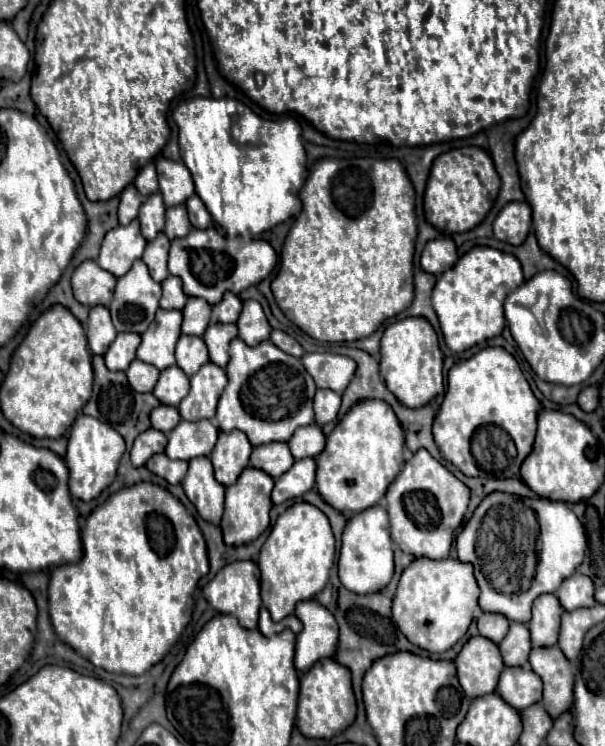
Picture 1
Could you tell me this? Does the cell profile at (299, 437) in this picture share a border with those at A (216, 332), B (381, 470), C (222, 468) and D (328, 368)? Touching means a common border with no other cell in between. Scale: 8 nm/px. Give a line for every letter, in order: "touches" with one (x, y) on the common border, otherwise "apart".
A: apart
B: touches (323, 448)
C: apart
D: apart

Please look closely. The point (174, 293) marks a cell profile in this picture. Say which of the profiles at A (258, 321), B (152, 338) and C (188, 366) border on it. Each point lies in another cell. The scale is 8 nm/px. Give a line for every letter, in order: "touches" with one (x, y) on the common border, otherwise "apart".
A: apart
B: touches (170, 309)
C: apart

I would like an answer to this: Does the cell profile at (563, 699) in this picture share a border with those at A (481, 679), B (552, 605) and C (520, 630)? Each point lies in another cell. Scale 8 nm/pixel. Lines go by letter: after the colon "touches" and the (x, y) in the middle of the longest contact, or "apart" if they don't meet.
A: apart
B: touches (544, 647)
C: touches (528, 656)

